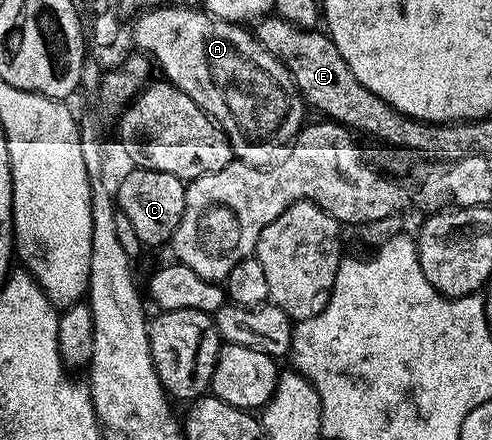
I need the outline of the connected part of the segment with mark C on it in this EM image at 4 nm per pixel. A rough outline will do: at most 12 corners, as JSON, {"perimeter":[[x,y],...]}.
{"perimeter":[[131,168],[113,197],[144,247],[166,247],[184,179]]}

